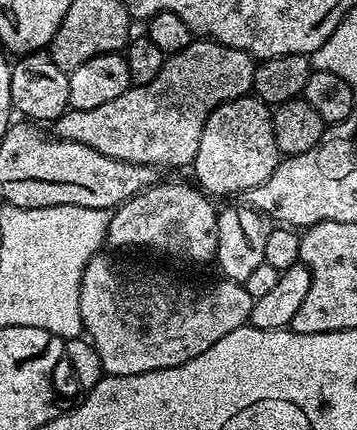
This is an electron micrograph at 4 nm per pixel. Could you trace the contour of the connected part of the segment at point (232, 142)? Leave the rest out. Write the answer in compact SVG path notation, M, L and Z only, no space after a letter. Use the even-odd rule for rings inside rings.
M254 94L225 102L209 114L205 130L201 130L201 146L197 146L193 165L194 183L208 197L231 196L234 192L245 194L273 174L281 153L277 138L273 138L271 114L272 109Z

